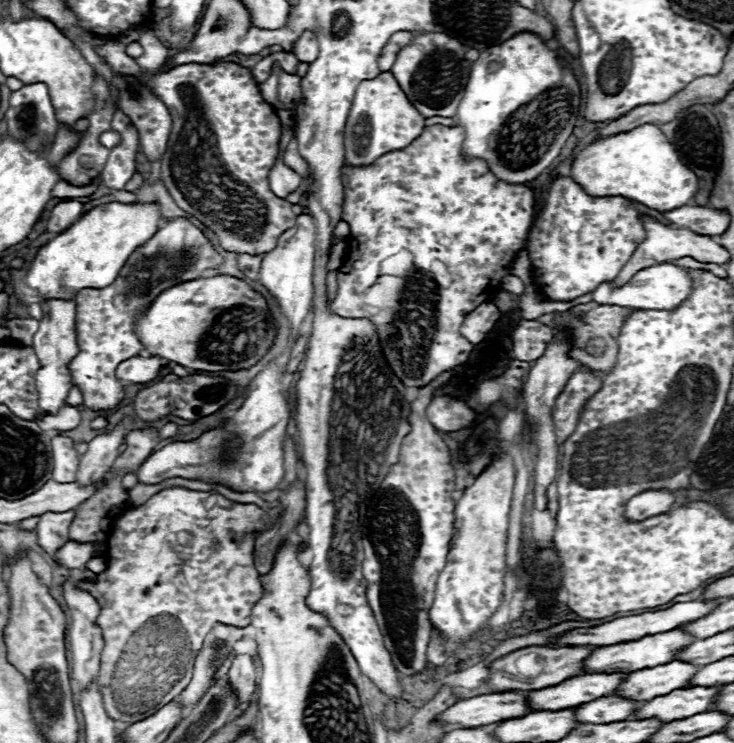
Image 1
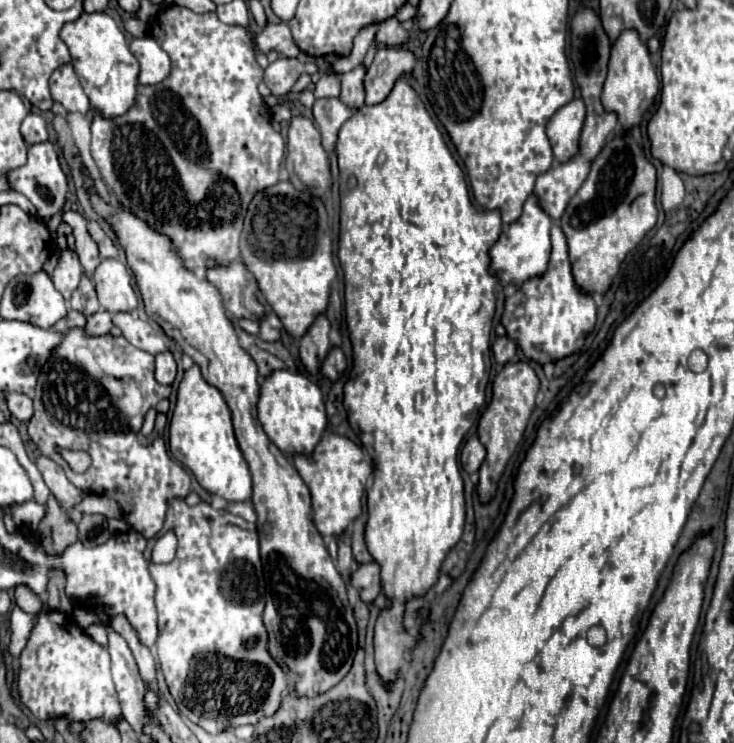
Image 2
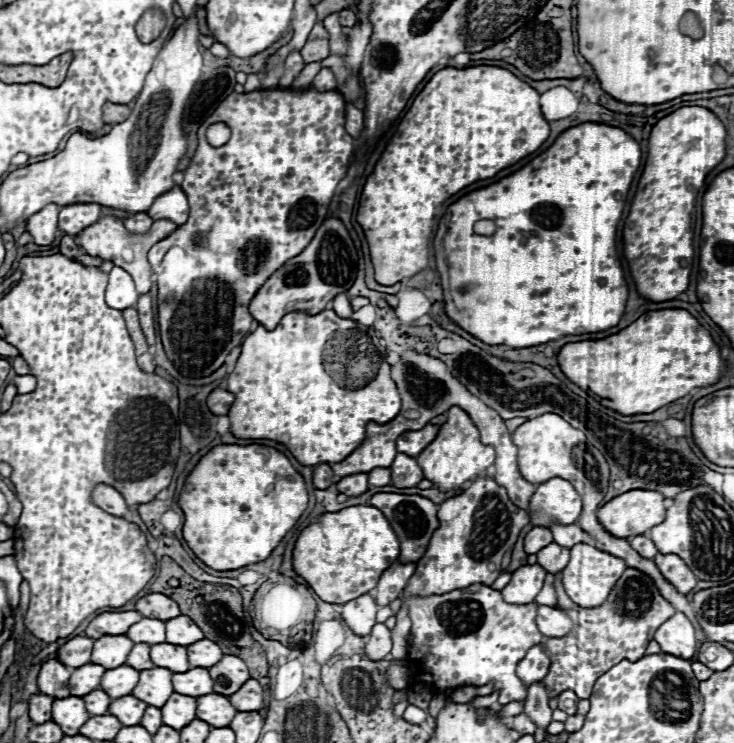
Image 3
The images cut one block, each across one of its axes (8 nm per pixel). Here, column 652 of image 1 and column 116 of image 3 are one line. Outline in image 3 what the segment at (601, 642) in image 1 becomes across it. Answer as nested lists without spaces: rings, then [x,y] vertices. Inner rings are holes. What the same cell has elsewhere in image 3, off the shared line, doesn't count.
[[[136,610],[126,612],[102,612],[98,614],[86,628],[88,638],[100,638],[106,634],[126,634],[132,624],[136,624],[142,618]]]

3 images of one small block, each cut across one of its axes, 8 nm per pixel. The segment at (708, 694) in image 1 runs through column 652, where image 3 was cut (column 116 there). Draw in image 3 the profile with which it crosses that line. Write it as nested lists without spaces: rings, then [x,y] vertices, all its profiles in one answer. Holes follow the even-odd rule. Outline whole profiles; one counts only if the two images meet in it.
[[[122,696],[120,700],[112,700],[112,704],[108,706],[108,714],[116,716],[124,726],[136,726],[144,716],[146,706],[148,704],[136,700],[134,696]]]

